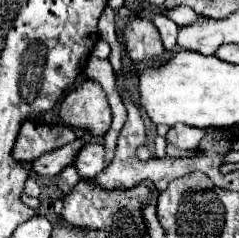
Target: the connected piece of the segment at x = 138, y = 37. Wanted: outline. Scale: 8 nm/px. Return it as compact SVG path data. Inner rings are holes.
M134 19L132 23L128 23L128 27L124 29L124 39L126 53L134 63L152 61L166 51L158 29L146 19Z

